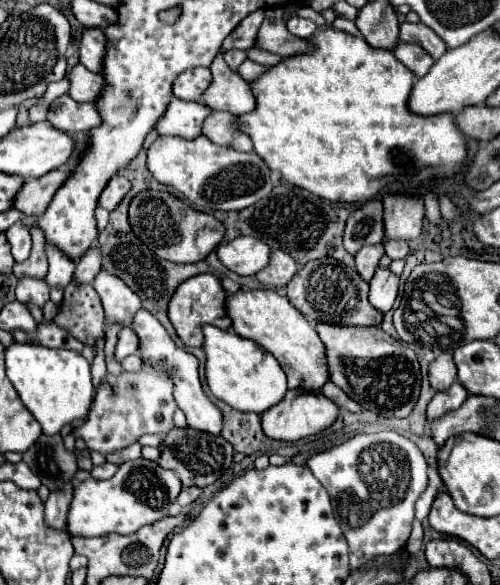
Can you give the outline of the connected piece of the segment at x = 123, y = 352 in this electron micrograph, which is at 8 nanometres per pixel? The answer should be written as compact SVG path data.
M123 328L121 334L119 334L117 348L115 348L115 360L121 362L129 354L139 354L139 344L137 344L137 336L133 334L133 330L131 328Z

